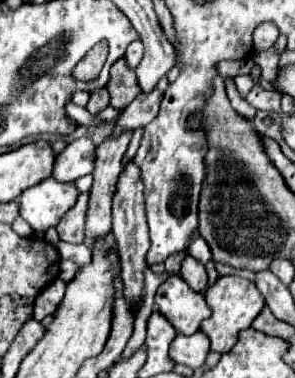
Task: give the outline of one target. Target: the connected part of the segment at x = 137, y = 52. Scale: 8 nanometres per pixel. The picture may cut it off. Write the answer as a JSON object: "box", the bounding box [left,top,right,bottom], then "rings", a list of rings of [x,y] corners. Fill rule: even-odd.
{"box":[123,41,143,69],"rings":[[[133,41],[133,43],[127,47],[125,55],[123,55],[125,63],[129,65],[129,69],[135,69],[135,67],[141,63],[141,57],[143,57],[143,45],[141,45],[141,41]]]}

